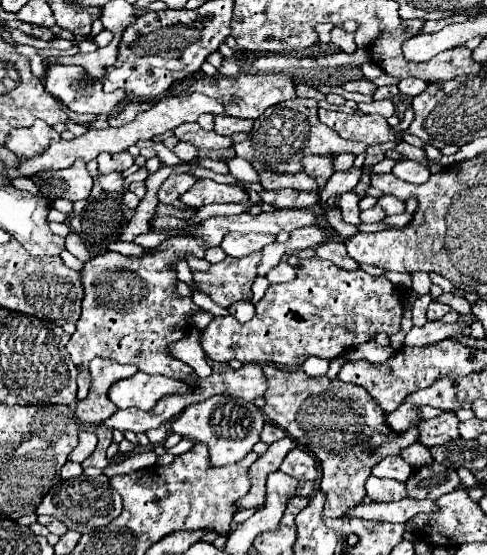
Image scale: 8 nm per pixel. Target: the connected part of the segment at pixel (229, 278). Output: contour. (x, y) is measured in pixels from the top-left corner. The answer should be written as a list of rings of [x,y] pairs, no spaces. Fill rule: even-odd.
[[[254,251],[244,259],[226,257],[224,261],[210,267],[210,271],[192,271],[200,291],[208,293],[212,301],[226,301],[226,307],[236,301],[252,299],[252,283],[260,265],[262,253]]]

